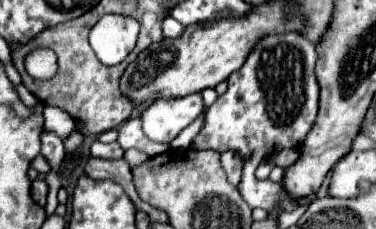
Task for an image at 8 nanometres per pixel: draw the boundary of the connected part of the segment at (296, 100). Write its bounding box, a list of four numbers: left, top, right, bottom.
[193,35,319,213]

